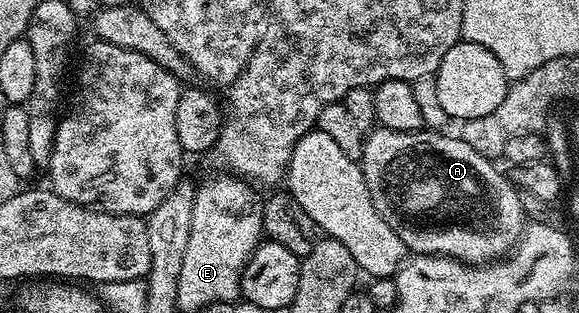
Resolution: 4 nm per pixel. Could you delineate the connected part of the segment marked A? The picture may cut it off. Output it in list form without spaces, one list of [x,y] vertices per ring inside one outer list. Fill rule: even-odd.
[[[373,127],[372,131],[364,137],[364,149],[358,161],[362,174],[366,178],[366,186],[370,190],[370,198],[374,202],[374,210],[382,214],[382,218],[402,238],[405,249],[409,253],[417,256],[448,256],[451,260],[460,260],[464,264],[490,264],[494,260],[501,259],[515,248],[520,241],[522,229],[526,224],[524,207],[520,201],[520,192],[507,175],[504,176],[496,169],[497,165],[493,161],[482,158],[474,146],[470,146],[465,140],[461,140],[459,135],[443,136],[445,133],[440,130],[421,130],[419,132],[399,132],[389,128]]]

